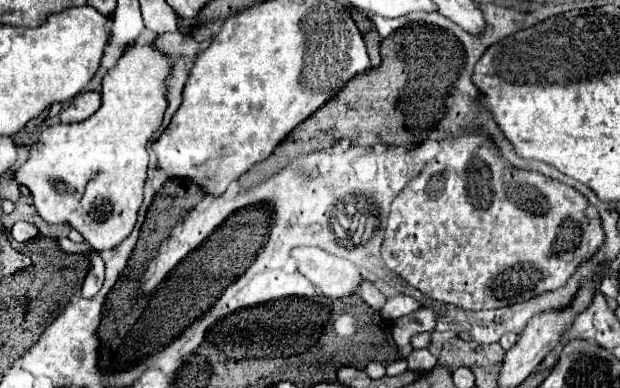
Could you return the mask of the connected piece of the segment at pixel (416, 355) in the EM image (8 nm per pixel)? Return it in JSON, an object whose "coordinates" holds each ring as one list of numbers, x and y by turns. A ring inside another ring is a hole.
{"coordinates":[[413,350,409,356,407,356,407,364,409,364,409,370,411,372,429,372,433,370,433,366,437,364,437,358,429,352,429,350]]}

